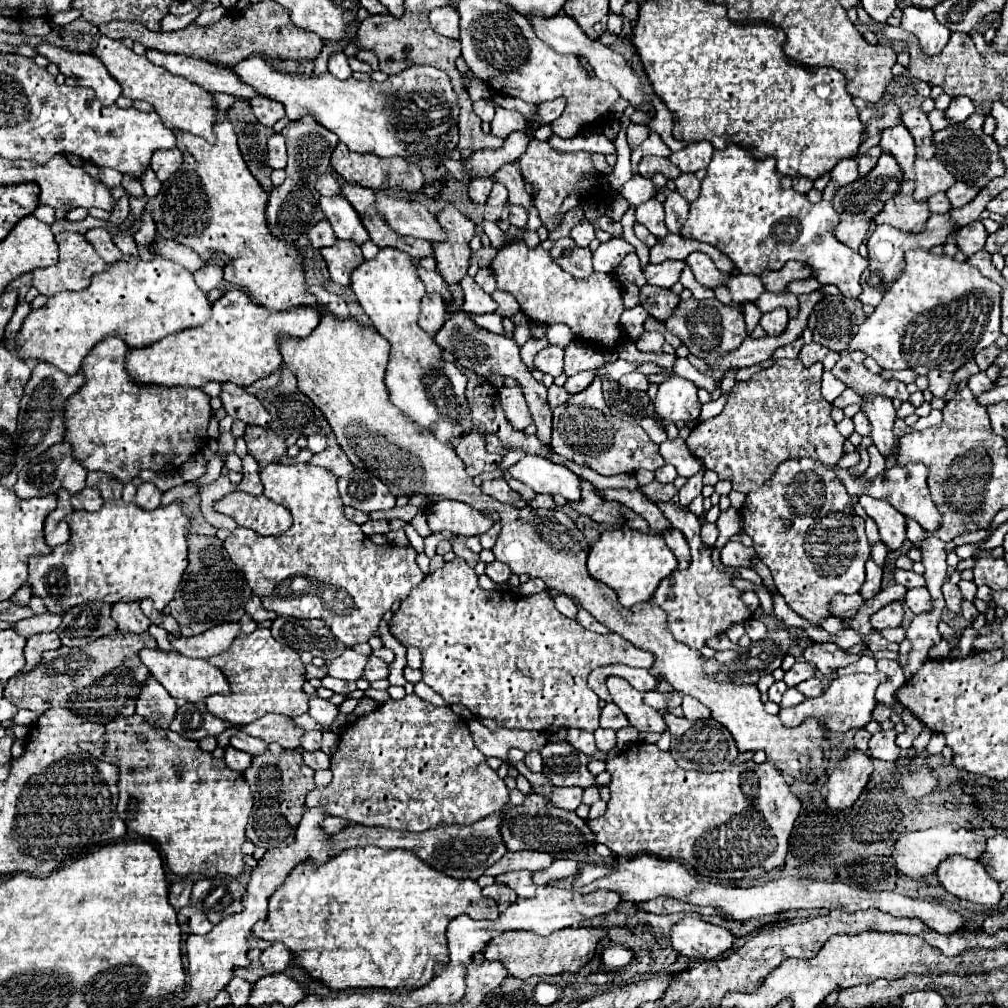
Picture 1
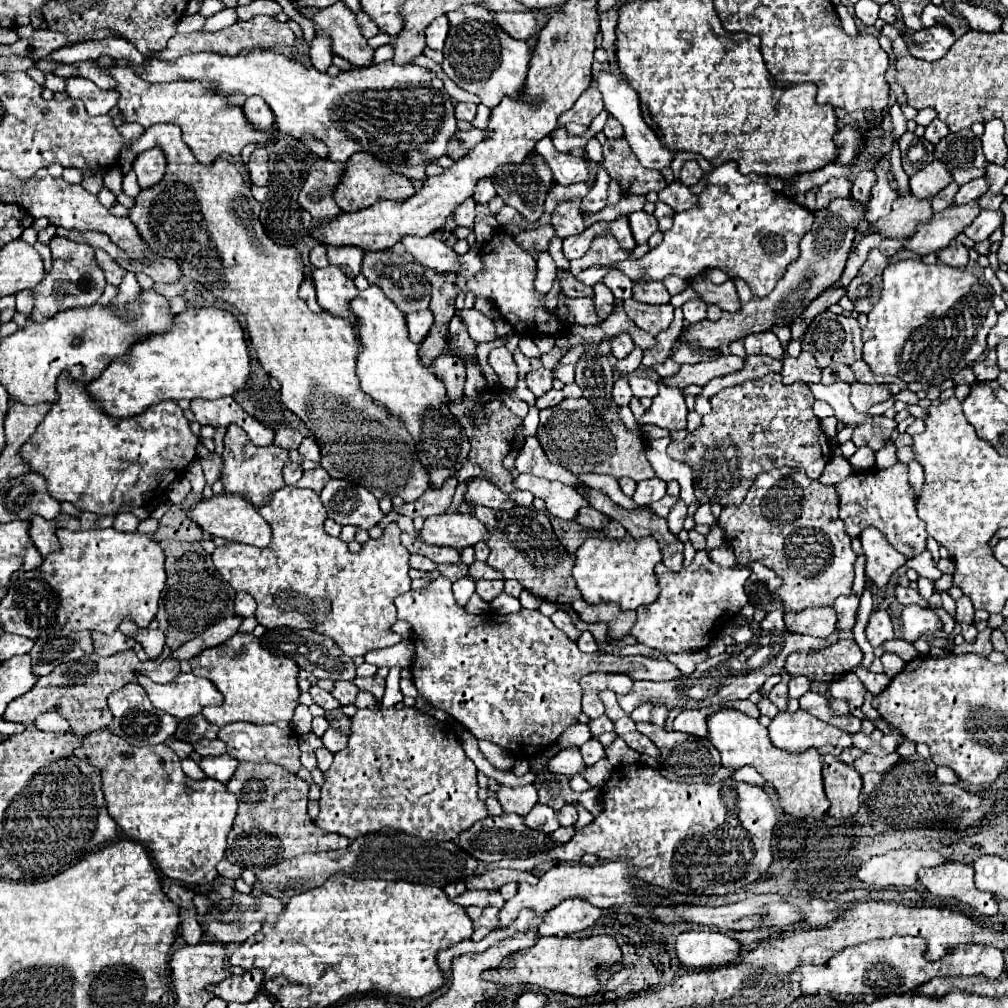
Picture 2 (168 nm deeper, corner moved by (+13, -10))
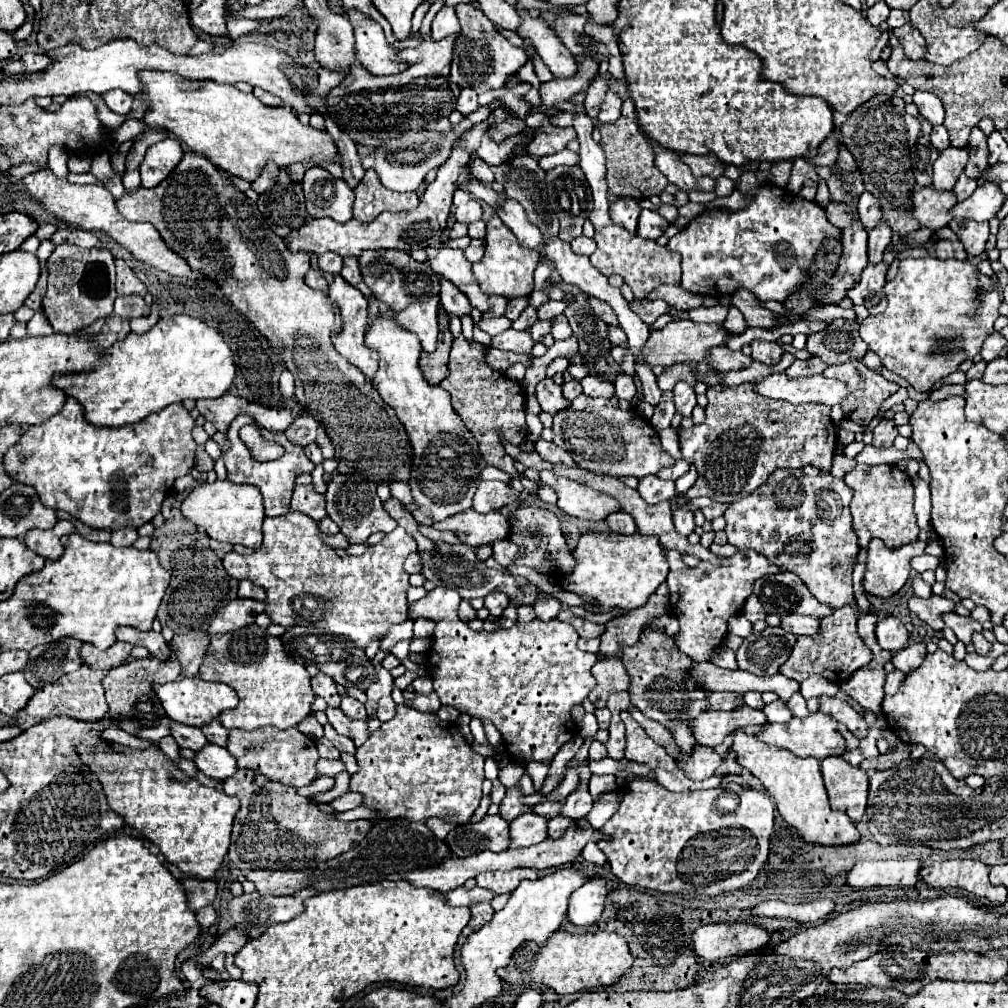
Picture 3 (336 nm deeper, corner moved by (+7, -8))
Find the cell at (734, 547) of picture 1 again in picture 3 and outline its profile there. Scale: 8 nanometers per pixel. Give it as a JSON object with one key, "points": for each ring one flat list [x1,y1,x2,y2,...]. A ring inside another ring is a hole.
{"points":[[776,573,762,579,762,589,754,593,764,611,784,617,786,613,816,615,826,617,834,609,816,601,816,597,806,589,806,585,794,573],[762,591,762,593,760,593]]}

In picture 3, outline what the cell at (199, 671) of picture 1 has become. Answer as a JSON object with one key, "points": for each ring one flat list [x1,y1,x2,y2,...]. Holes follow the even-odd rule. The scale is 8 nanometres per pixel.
{"points":[[184,677,184,679,172,681,172,683,164,683,164,685,156,683,154,691,156,691,162,707,166,709,166,715,172,721,184,723,184,725,202,727,202,725,210,723,212,719,216,719,224,709,234,709,234,705,238,705,238,695,226,683,202,681,200,677,194,677,194,679]]}

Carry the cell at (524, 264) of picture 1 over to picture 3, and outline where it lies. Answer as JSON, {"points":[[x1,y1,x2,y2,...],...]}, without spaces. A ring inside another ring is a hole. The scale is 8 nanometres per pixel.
{"points":[[492,217,486,223,486,253,474,263,474,277,486,295,502,295,506,299,528,297,534,289,534,269,538,261,540,255,536,251,522,247,500,217]]}

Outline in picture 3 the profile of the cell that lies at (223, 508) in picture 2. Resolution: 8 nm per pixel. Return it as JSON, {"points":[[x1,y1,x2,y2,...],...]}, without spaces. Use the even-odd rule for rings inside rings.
{"points":[[214,481,198,485,182,503,182,515,194,525,204,527,210,539,240,543,244,547,258,549,262,545,262,495,252,485,236,485,232,481]]}

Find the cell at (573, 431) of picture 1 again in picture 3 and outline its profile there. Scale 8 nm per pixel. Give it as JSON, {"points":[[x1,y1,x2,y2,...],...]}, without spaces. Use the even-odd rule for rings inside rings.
{"points":[[584,395,576,397,568,409,562,409,554,415,552,431,554,445,566,449,578,467,594,473,606,473,612,477,634,475,642,479,674,463,674,459,664,453,658,431,650,425,650,421,642,415,638,415,636,421,634,411,618,409,616,401,612,399,590,399]]}

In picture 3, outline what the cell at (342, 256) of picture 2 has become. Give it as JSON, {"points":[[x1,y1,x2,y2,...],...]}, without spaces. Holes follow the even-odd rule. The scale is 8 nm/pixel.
{"points":[[346,257,346,259,344,259,344,269,340,271,340,275,342,275,350,285,354,285,356,289,360,289,360,291,364,293,364,297,370,297,370,289,368,289,366,283,362,281,362,273,360,273,358,259,356,259,356,257]]}

